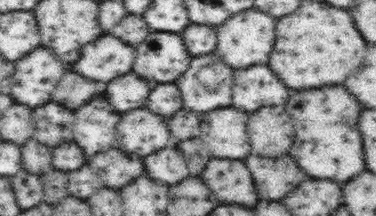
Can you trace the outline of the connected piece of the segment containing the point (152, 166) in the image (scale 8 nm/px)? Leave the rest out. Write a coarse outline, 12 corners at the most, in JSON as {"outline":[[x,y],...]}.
{"outline":[[175,148],[145,158],[153,180],[179,184],[189,176],[185,158]]}

